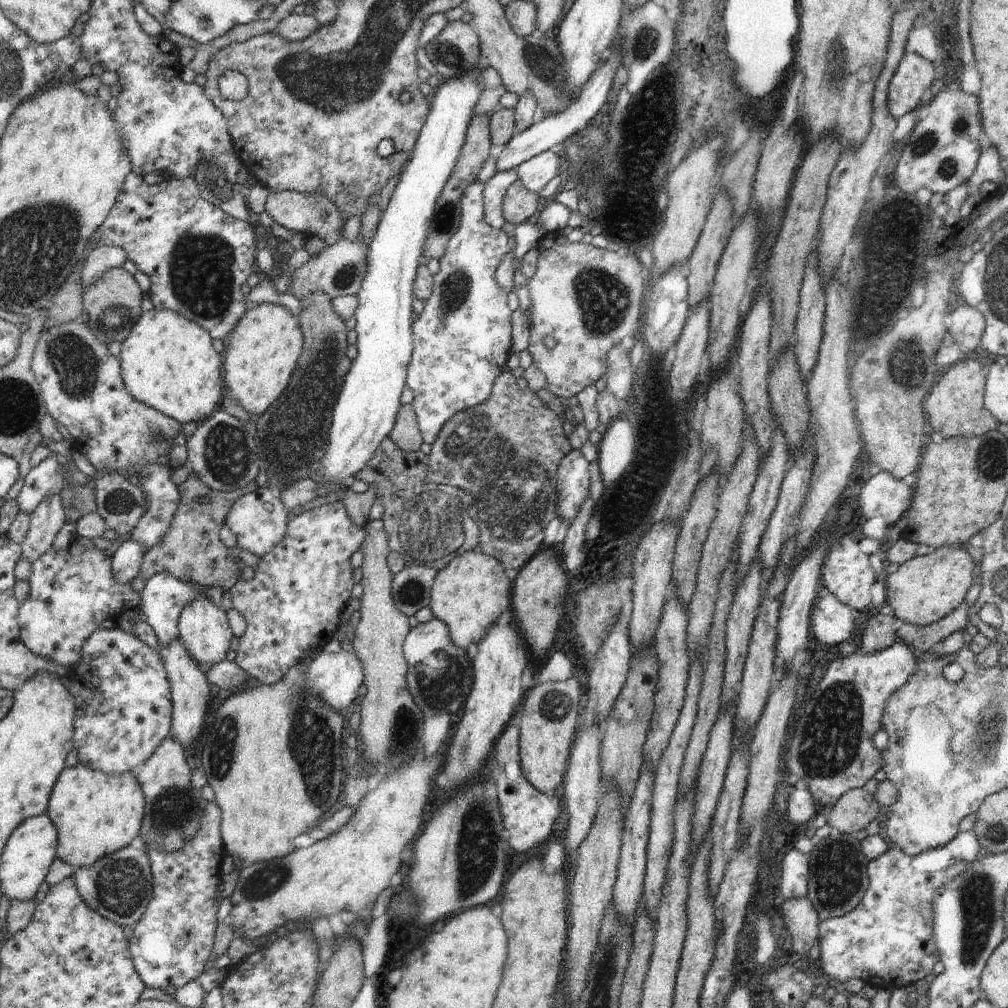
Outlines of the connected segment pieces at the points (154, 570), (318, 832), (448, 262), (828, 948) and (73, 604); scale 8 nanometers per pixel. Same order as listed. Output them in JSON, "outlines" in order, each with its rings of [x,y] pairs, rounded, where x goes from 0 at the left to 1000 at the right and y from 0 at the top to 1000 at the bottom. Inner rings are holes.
{"outlines":[[[[190,470],[178,484],[180,495],[168,527],[142,552],[138,572],[145,577],[154,569],[169,568],[173,573],[184,578],[192,577],[198,581],[214,581],[214,583],[228,585],[238,574],[240,565],[238,560],[231,556],[228,544],[218,537],[216,531],[229,502],[240,491],[252,488],[254,479],[221,489],[205,483],[194,470]]],[[[335,800],[312,821],[309,821],[304,827],[294,830],[291,835],[294,842],[307,840],[313,835],[318,834],[323,830],[329,829],[333,824],[338,822],[342,817],[347,815],[351,808],[351,802],[343,800]],[[337,802],[337,804],[335,804]]],[[[470,180],[456,195],[456,220],[454,228],[444,239],[440,254],[436,258],[437,266],[430,274],[427,296],[421,301],[419,310],[411,316],[411,332],[408,358],[404,365],[403,383],[411,390],[410,403],[414,422],[420,438],[429,440],[438,423],[453,409],[468,405],[485,396],[490,376],[504,367],[502,359],[508,350],[507,312],[504,291],[496,286],[491,270],[500,255],[507,250],[504,233],[488,226],[481,217],[479,188],[481,182]]],[[[951,825],[938,839],[923,842],[909,849],[901,849],[894,841],[885,839],[869,853],[860,854],[862,880],[855,895],[842,906],[834,910],[825,910],[813,914],[813,951],[809,953],[815,970],[824,977],[835,979],[842,970],[853,970],[859,976],[869,980],[897,981],[901,977],[913,974],[926,966],[925,959],[932,950],[932,944],[926,932],[926,889],[927,886],[952,866],[975,846],[968,826]]],[[[69,538],[63,546],[56,548],[54,544],[38,553],[31,560],[31,572],[29,573],[29,592],[19,598],[19,630],[21,636],[34,649],[46,652],[57,660],[70,663],[78,658],[79,646],[84,635],[97,624],[121,624],[132,629],[132,621],[137,614],[144,615],[140,609],[140,595],[131,586],[129,578],[118,580],[113,577],[110,567],[110,547],[100,547],[94,543],[85,545],[76,538]]]]}

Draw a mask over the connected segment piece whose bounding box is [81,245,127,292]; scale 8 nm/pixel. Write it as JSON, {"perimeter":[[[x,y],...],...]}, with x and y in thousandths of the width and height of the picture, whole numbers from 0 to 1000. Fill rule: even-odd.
{"perimeter":[[[100,243],[86,250],[80,266],[80,284],[83,290],[106,269],[115,265],[120,266],[125,258],[125,251],[119,245]]]}

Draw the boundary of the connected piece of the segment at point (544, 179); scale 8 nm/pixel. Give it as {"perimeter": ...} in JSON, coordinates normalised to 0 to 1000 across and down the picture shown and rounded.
{"perimeter":[[[546,148],[533,153],[526,159],[519,161],[511,167],[514,178],[520,185],[535,195],[535,190],[550,177],[556,173],[556,150]]]}

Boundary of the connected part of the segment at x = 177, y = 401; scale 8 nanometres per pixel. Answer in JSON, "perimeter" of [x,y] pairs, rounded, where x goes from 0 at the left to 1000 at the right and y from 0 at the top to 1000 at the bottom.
{"perimeter":[[[153,306],[141,311],[122,338],[117,353],[124,385],[137,399],[176,417],[180,422],[185,419],[199,420],[214,407],[214,403],[220,404],[224,399],[221,371],[218,370],[221,353],[212,346],[210,337],[204,326],[176,310]]]}

